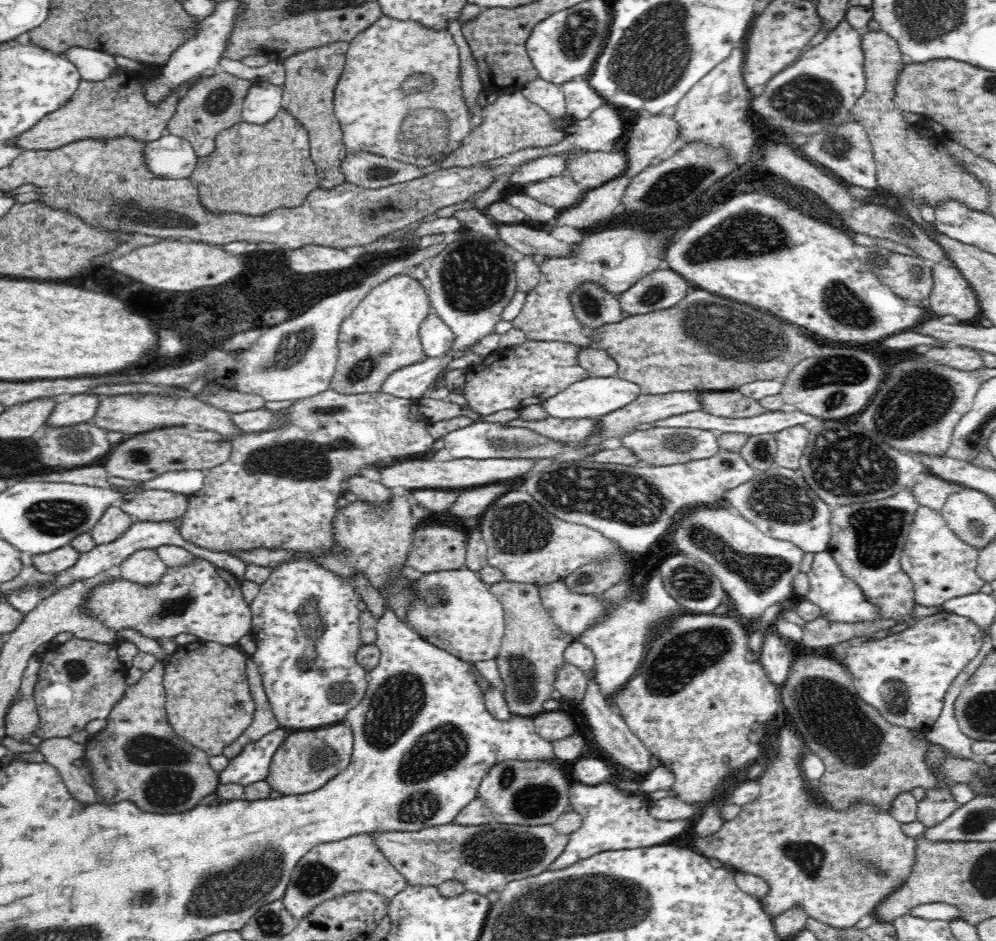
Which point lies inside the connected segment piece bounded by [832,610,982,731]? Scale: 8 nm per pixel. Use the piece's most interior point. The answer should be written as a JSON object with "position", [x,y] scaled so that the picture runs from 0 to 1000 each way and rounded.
{"position":[909,718]}

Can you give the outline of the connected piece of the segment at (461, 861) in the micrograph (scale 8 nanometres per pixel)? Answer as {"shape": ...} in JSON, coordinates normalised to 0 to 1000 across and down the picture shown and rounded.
{"shape":[[[498,872],[490,876],[443,876],[425,880],[418,884],[376,885],[374,892],[395,921],[407,933],[409,940],[438,943],[448,936],[462,936],[466,946],[490,952],[492,948],[504,948],[512,937],[538,931],[549,926],[564,908],[571,887],[558,884],[555,877],[510,877]]]}

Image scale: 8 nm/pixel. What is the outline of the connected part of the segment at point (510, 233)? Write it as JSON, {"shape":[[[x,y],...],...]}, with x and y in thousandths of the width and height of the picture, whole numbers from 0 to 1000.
{"shape":[[[526,236],[496,238],[502,255],[510,260],[518,272],[538,270],[545,274],[572,270],[573,259],[558,254],[554,247],[536,243],[526,239]]]}

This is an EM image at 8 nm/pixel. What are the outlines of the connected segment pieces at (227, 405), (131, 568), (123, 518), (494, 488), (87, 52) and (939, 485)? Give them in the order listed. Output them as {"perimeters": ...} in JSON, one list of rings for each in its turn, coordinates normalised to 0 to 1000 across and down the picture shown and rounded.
{"perimeters":[[[[219,413],[212,420],[201,420],[197,422],[200,422],[200,424],[205,427],[210,427],[213,431],[217,431],[217,434],[227,436],[230,439],[259,436],[265,433],[265,429],[267,428],[262,421],[247,419],[231,413]]],[[[145,582],[137,584],[121,598],[121,612],[139,621],[155,621],[167,608],[168,600],[161,594],[159,584]]],[[[114,538],[106,542],[102,553],[92,561],[90,567],[96,579],[108,578],[118,574],[134,557],[135,550],[123,544],[118,538]]],[[[494,514],[468,521],[468,523],[463,523],[450,544],[459,554],[480,549],[490,541],[492,536],[503,529],[508,523],[519,519],[520,514]]],[[[70,49],[63,60],[75,69],[81,84],[90,87],[108,84],[117,72],[113,58],[85,49]]],[[[934,506],[928,514],[918,514],[918,528],[925,538],[945,544],[950,531],[956,525],[965,521],[968,521],[967,515],[951,512],[944,507]]]]}

